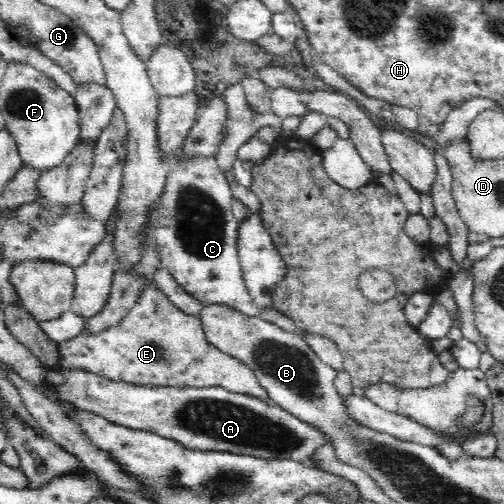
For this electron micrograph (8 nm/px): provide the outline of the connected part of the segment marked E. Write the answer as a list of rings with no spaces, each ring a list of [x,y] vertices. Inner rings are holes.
[[[148,280],[134,306],[130,312],[120,321],[119,325],[102,331],[100,334],[90,335],[84,332],[70,340],[58,343],[61,354],[62,369],[70,372],[73,369],[82,369],[104,375],[112,381],[123,381],[141,386],[158,386],[166,388],[208,388],[212,386],[222,386],[234,394],[246,394],[269,406],[276,406],[270,399],[270,395],[256,375],[246,364],[238,358],[230,356],[216,346],[210,344],[206,338],[199,315],[191,315],[182,312],[169,298],[162,292],[158,285],[152,280]]]

